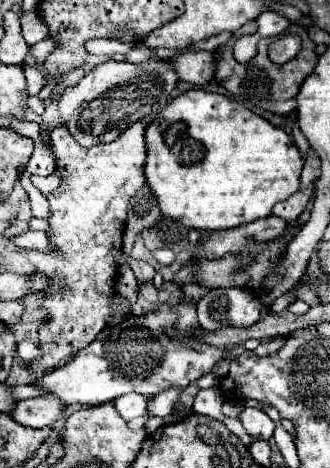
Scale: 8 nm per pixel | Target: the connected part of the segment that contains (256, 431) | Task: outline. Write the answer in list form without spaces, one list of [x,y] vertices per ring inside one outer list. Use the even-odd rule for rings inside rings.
[[[244,408],[240,414],[240,422],[252,440],[270,440],[274,434],[274,422],[260,408]]]

